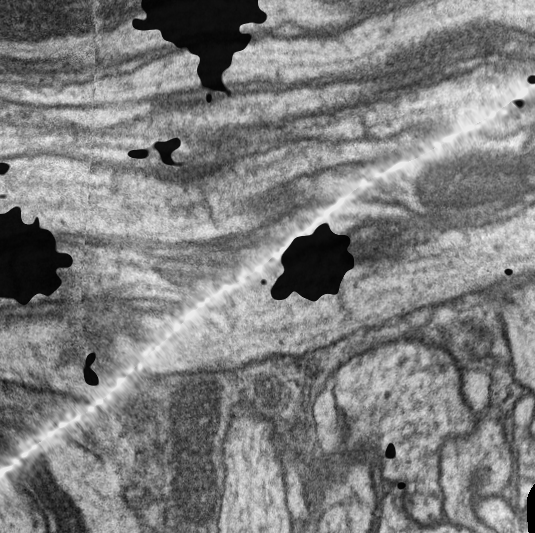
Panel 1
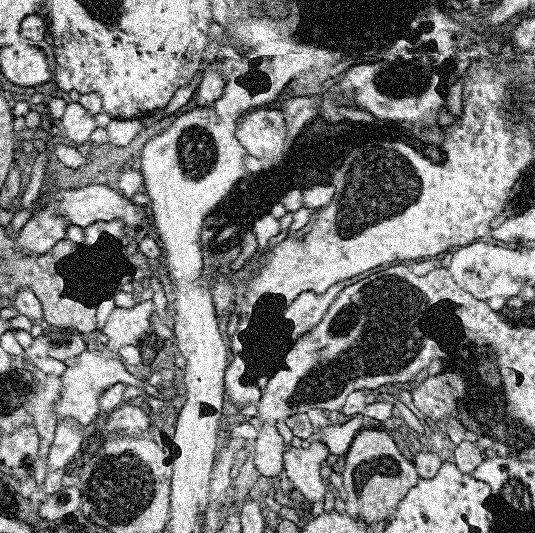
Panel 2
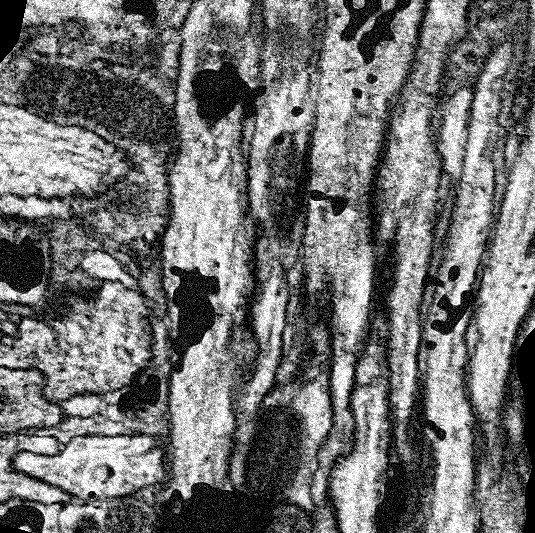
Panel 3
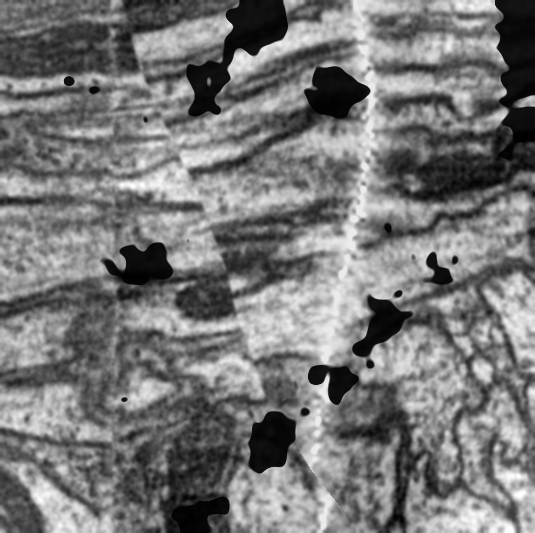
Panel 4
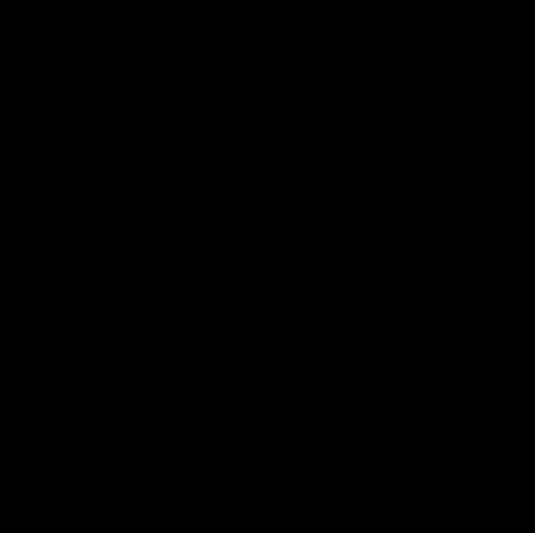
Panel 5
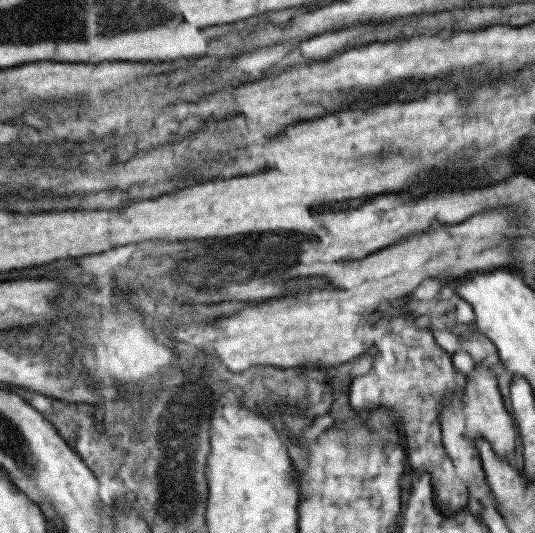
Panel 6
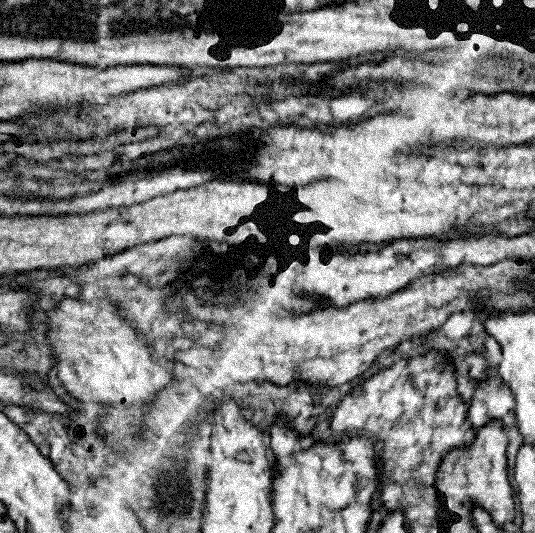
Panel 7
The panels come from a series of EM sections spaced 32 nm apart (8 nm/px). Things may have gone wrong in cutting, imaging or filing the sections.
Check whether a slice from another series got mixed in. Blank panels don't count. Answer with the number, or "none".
2

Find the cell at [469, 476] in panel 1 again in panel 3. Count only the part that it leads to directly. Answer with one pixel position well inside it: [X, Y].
[24, 409]

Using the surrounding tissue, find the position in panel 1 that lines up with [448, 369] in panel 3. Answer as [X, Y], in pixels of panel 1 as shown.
[323, 53]

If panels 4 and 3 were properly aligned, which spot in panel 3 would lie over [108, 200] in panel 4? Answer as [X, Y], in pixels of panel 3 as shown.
[400, 95]

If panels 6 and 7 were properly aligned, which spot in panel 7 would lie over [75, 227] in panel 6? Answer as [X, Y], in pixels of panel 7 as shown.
[62, 234]

